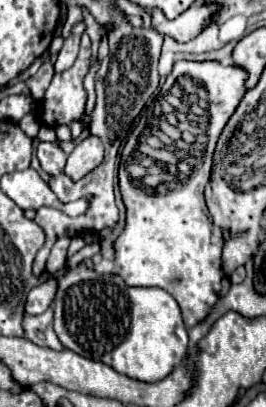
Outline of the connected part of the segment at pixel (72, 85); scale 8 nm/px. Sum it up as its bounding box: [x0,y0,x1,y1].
[42,33,90,127]

